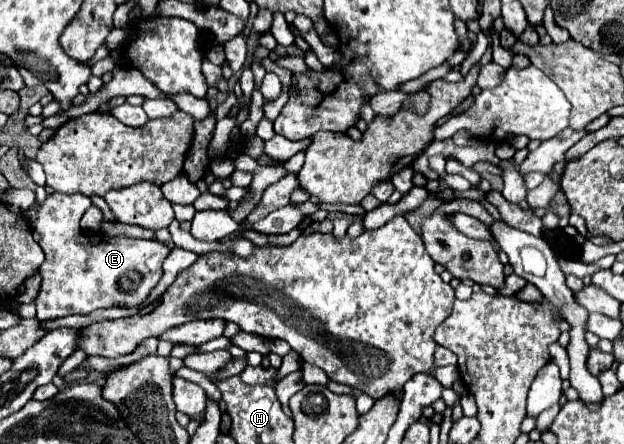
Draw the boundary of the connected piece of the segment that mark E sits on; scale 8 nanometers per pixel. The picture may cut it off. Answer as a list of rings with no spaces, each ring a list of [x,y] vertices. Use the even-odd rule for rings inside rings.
[[[53,193],[39,207],[33,229],[41,235],[41,249],[45,261],[39,267],[43,277],[39,297],[35,299],[37,319],[57,319],[67,315],[89,315],[103,307],[135,307],[147,299],[151,289],[163,275],[163,261],[169,255],[169,247],[157,241],[111,237],[107,233],[85,235],[79,229],[85,207],[91,207],[91,199],[85,195],[59,195]]]

